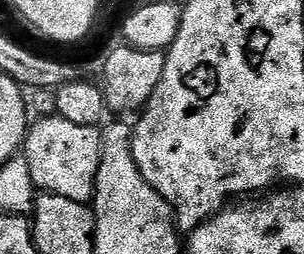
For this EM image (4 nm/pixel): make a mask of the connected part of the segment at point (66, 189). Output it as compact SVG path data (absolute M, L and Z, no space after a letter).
M58 116L30 123L25 139L25 157L33 184L40 191L65 196L65 200L90 203L95 197L97 168L101 164L103 135L96 127L72 124Z

